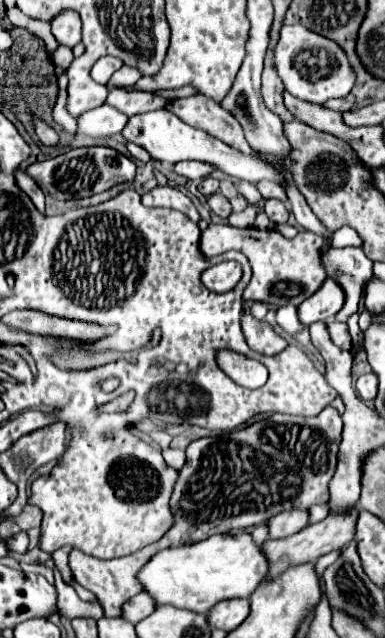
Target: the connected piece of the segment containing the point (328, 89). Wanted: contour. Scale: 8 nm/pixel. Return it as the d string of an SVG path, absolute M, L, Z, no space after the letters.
M304 25L282 27L280 41L274 49L274 61L286 89L294 97L310 103L326 103L328 99L334 97L346 97L356 83L356 73L346 53L340 51L340 45L336 45L336 41L324 35L316 35L314 31L308 31Z

